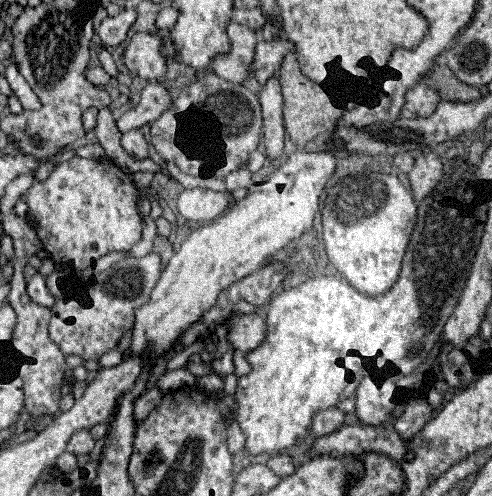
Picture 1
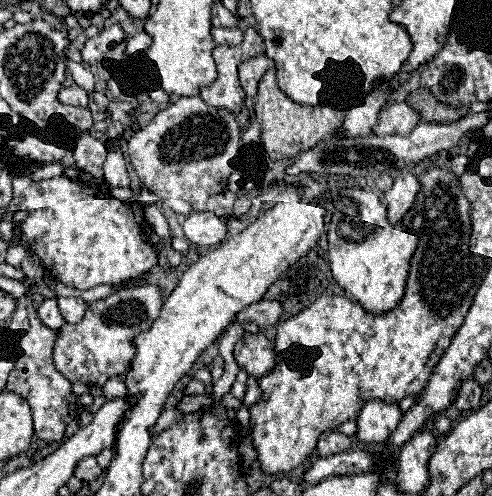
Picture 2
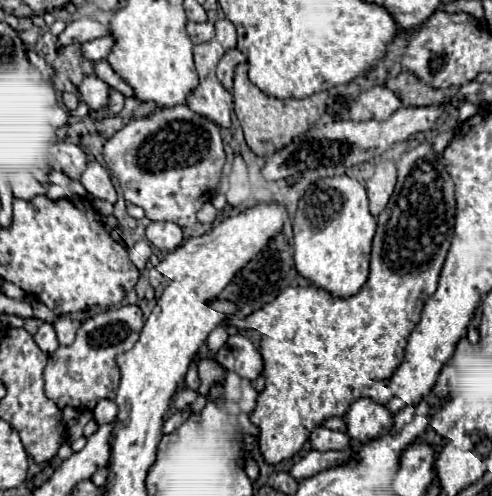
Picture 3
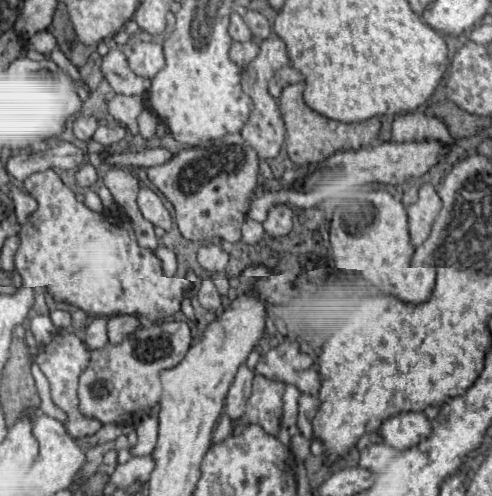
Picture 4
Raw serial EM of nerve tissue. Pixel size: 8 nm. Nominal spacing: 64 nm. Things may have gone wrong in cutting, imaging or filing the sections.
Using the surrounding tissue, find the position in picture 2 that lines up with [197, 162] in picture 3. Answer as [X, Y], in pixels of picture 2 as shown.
[211, 154]

